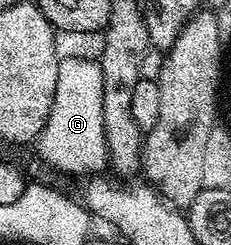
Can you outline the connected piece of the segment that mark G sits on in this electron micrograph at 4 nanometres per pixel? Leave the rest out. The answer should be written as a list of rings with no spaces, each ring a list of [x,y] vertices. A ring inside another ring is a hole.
[[[61,59],[55,98],[36,146],[41,156],[64,172],[97,173],[107,163],[102,125],[102,72],[94,60]]]

